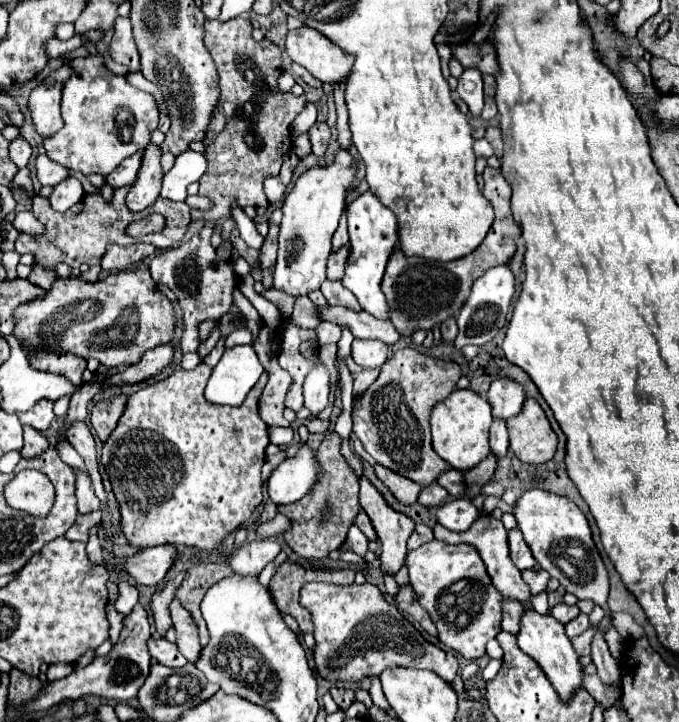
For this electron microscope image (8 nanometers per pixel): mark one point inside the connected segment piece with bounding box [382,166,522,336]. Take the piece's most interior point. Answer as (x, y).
(421, 294)

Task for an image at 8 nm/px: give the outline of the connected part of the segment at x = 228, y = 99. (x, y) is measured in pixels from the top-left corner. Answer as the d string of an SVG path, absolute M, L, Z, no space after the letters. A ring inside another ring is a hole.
M234 18L228 22L206 22L204 24L204 42L206 48L216 62L218 76L220 76L220 106L216 108L216 116L208 128L204 146L208 148L204 152L208 160L208 170L200 178L200 192L202 196L208 196L214 200L214 208L210 212L200 212L192 210L194 220L220 220L220 218L230 218L230 204L232 200L238 200L242 206L266 206L266 194L264 194L264 178L278 174L282 166L282 156L292 150L292 136L290 136L290 124L292 120L302 112L306 98L304 96L294 96L290 92L280 92L278 90L278 78L282 74L282 50L270 40L256 42L252 38L252 24L244 18Z

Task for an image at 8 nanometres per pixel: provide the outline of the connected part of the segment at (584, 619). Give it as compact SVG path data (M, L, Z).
M580 614L580 616L576 616L574 620L570 620L570 622L566 624L566 636L568 636L568 638L574 638L574 636L582 634L582 632L588 630L588 628L590 628L588 616L586 616L586 614Z

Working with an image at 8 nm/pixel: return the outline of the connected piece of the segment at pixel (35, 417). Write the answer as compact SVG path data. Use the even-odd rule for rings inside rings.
M40 400L40 404L36 404L36 408L32 408L28 412L18 412L18 418L20 418L22 424L44 432L50 426L50 422L54 420L52 406L54 404L50 400Z

